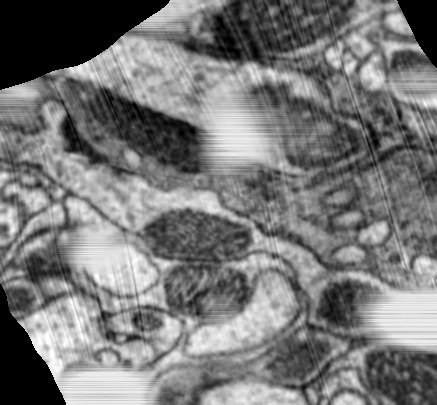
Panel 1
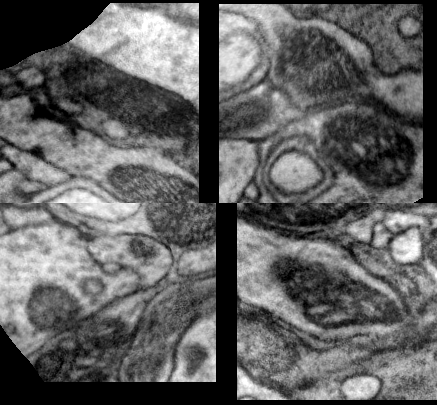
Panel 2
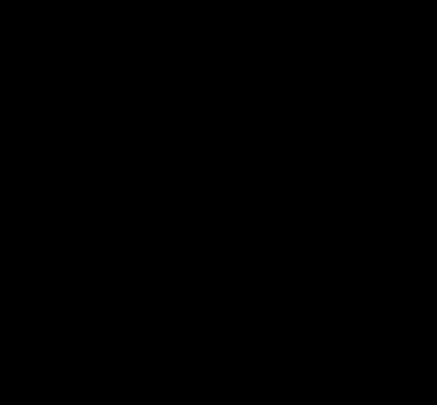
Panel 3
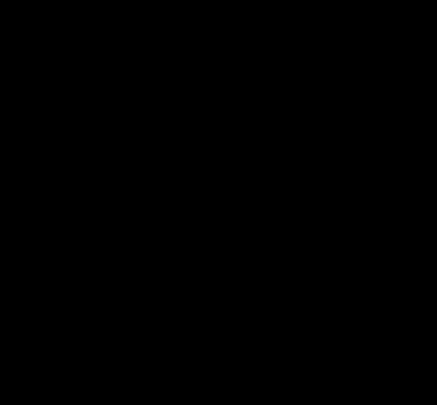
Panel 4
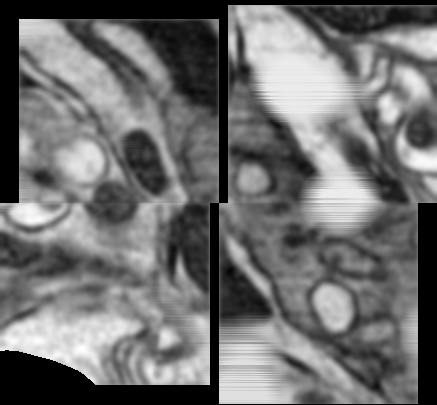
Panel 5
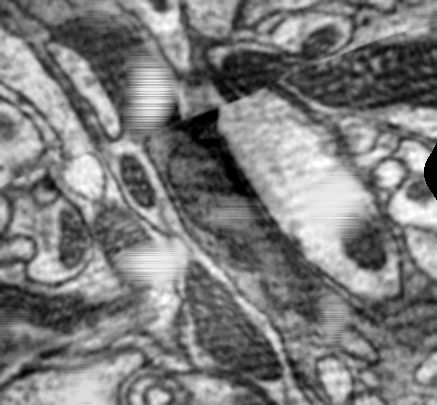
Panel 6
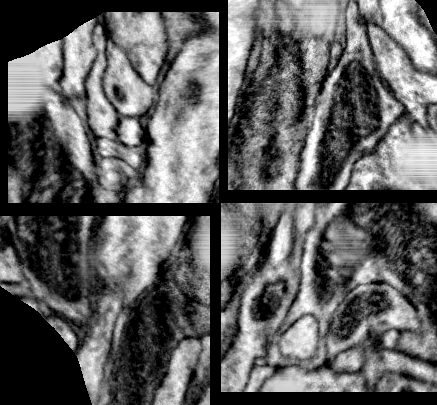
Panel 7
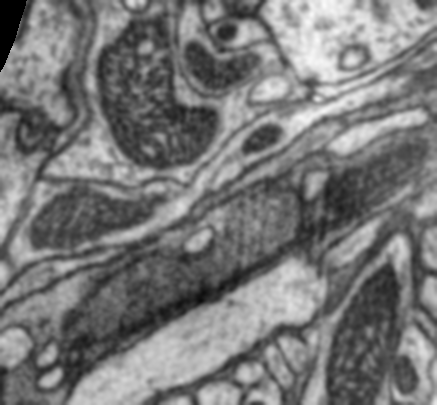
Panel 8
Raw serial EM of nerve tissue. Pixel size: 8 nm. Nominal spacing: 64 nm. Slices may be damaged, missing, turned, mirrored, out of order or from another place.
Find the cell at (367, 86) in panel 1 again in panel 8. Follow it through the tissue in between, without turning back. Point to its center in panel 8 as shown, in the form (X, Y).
(249, 373)

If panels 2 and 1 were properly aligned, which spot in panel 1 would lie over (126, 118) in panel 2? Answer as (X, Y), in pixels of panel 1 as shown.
(147, 151)

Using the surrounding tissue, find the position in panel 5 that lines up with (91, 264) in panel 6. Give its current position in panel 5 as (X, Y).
(71, 211)

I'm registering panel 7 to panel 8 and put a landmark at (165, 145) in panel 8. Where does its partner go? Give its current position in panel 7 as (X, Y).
(355, 219)

